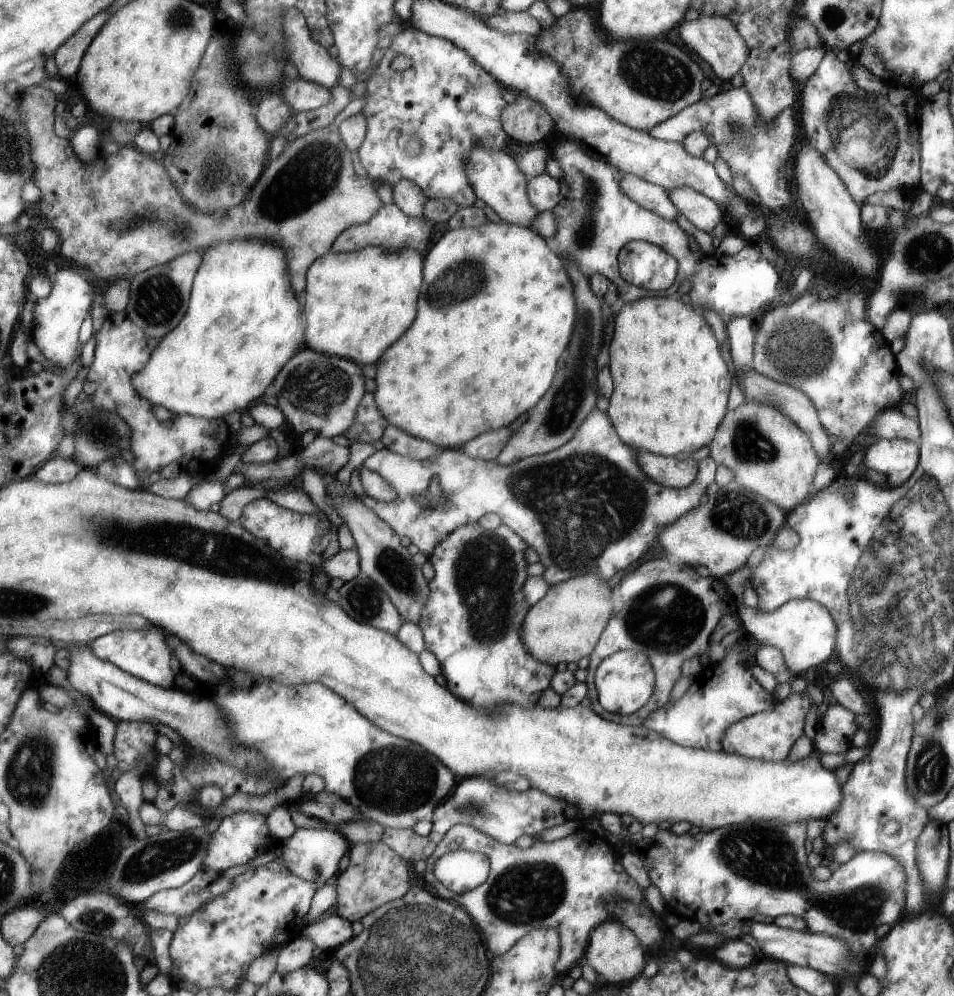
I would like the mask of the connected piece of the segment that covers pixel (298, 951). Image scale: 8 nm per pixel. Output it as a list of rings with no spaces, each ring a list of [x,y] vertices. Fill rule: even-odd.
[[[300,934],[297,939],[287,942],[280,948],[278,958],[276,958],[276,971],[278,971],[279,973],[287,973],[302,968],[302,966],[308,965],[314,959],[314,949],[314,944],[312,944],[312,942],[308,940],[308,938],[302,938]]]

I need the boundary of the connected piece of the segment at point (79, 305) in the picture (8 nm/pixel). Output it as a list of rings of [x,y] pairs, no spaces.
[[[60,269],[57,273],[50,274],[53,284],[52,292],[45,298],[37,300],[35,306],[34,324],[32,336],[42,354],[52,360],[59,370],[71,367],[79,360],[84,352],[84,345],[80,340],[80,330],[84,320],[94,308],[96,302],[96,288],[94,282],[90,282],[84,274],[68,269]]]

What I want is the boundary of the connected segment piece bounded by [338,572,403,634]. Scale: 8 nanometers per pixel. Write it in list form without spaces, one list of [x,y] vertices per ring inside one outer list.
[[[360,573],[354,580],[345,582],[338,590],[338,604],[352,614],[358,622],[396,633],[402,617],[388,594],[369,576]]]

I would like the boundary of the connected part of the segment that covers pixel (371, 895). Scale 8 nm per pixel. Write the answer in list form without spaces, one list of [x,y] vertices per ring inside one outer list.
[[[382,841],[376,843],[352,844],[349,850],[350,863],[345,871],[339,874],[336,884],[338,898],[336,913],[344,916],[351,923],[361,921],[372,910],[386,902],[402,898],[410,889],[410,868],[404,859],[396,854],[392,847]]]

